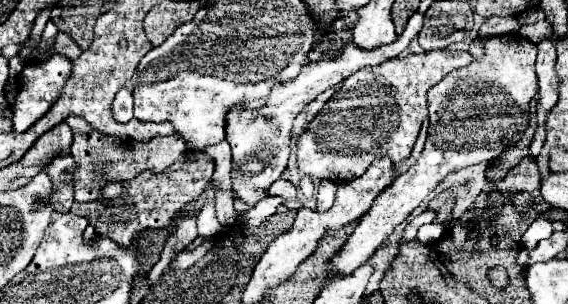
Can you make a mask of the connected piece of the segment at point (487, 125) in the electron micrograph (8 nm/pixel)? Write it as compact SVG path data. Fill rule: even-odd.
M519 34L485 38L483 44L483 60L473 60L469 66L453 70L427 92L429 136L419 160L405 174L397 176L397 180L373 200L365 216L357 220L341 252L329 260L329 276L325 278L325 284L349 276L355 268L365 264L387 240L393 228L401 224L449 172L495 160L505 148L517 144L525 132L529 124L529 102L537 92L537 48Z

